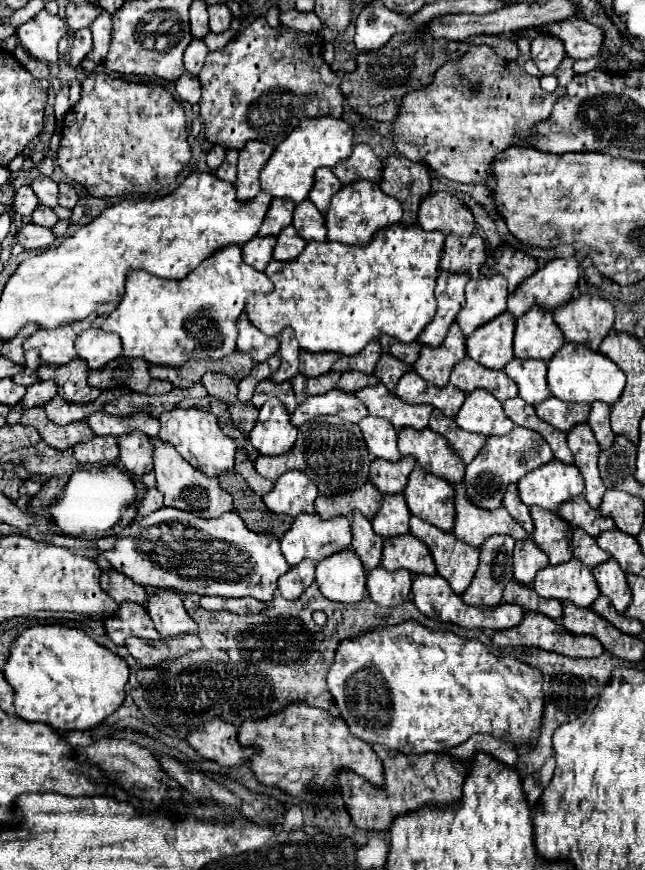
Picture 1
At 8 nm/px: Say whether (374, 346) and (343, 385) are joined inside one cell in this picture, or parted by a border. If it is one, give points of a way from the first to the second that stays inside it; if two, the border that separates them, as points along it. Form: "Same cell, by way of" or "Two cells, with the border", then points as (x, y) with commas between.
Two cells, with the border (341, 374), (345, 370), (356, 370), (362, 373), (373, 374)

